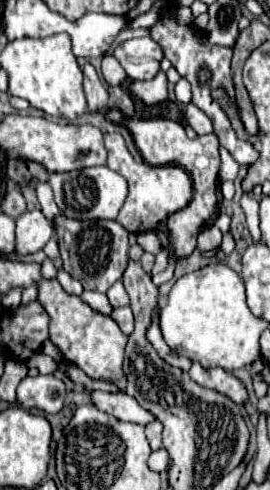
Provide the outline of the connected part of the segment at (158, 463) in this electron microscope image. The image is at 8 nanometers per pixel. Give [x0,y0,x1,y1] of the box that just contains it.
[148,448,169,472]

